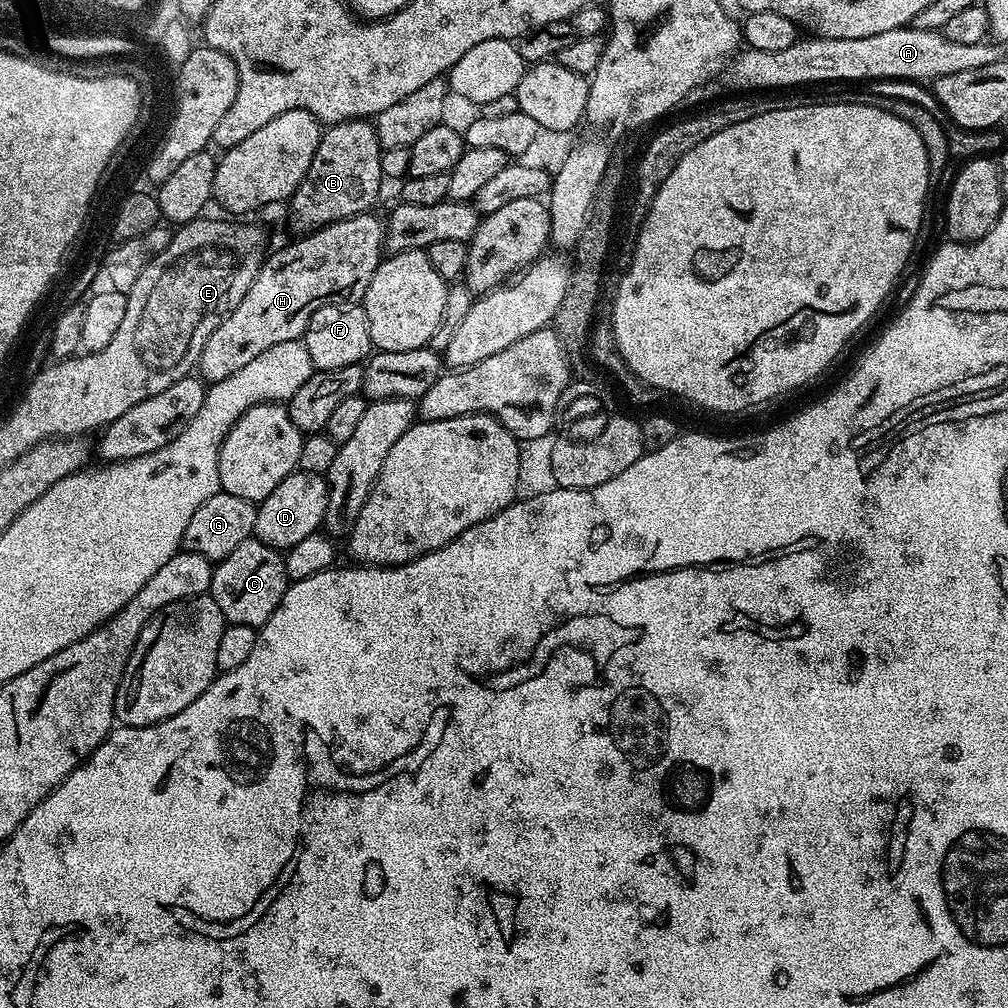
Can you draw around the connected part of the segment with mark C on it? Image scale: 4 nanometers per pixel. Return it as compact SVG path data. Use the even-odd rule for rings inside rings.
M249 538L213 567L210 595L218 602L218 610L222 610L228 624L245 624L259 629L282 602L289 583L283 555L261 540Z

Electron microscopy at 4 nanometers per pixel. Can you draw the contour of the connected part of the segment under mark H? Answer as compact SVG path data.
M372 215L351 216L349 220L328 224L325 228L301 235L296 238L300 240L278 249L273 256L271 253L260 265L260 273L254 278L250 290L246 290L242 302L238 302L236 309L224 318L204 343L198 361L199 375L208 384L217 384L222 378L230 378L234 370L242 370L242 366L258 358L262 350L270 350L270 346L278 346L278 342L301 339L308 328L310 318L319 308L325 308L328 304L359 301L370 286L370 278L374 278L386 248L385 225L381 217L379 220Z

